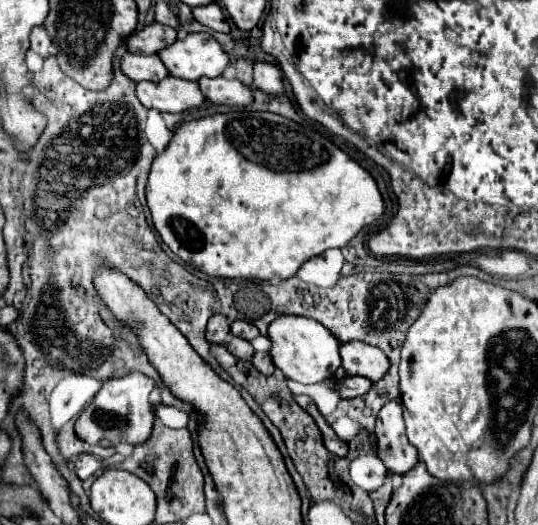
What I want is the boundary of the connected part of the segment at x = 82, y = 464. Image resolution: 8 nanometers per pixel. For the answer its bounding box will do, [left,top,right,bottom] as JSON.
[75,456,99,480]

